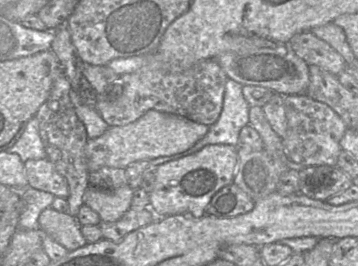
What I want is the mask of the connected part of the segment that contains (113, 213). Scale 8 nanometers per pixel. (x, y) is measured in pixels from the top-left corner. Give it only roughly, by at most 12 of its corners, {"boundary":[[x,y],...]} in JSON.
{"boundary":[[130,184],[114,190],[89,186],[83,202],[101,221],[131,208]]}

